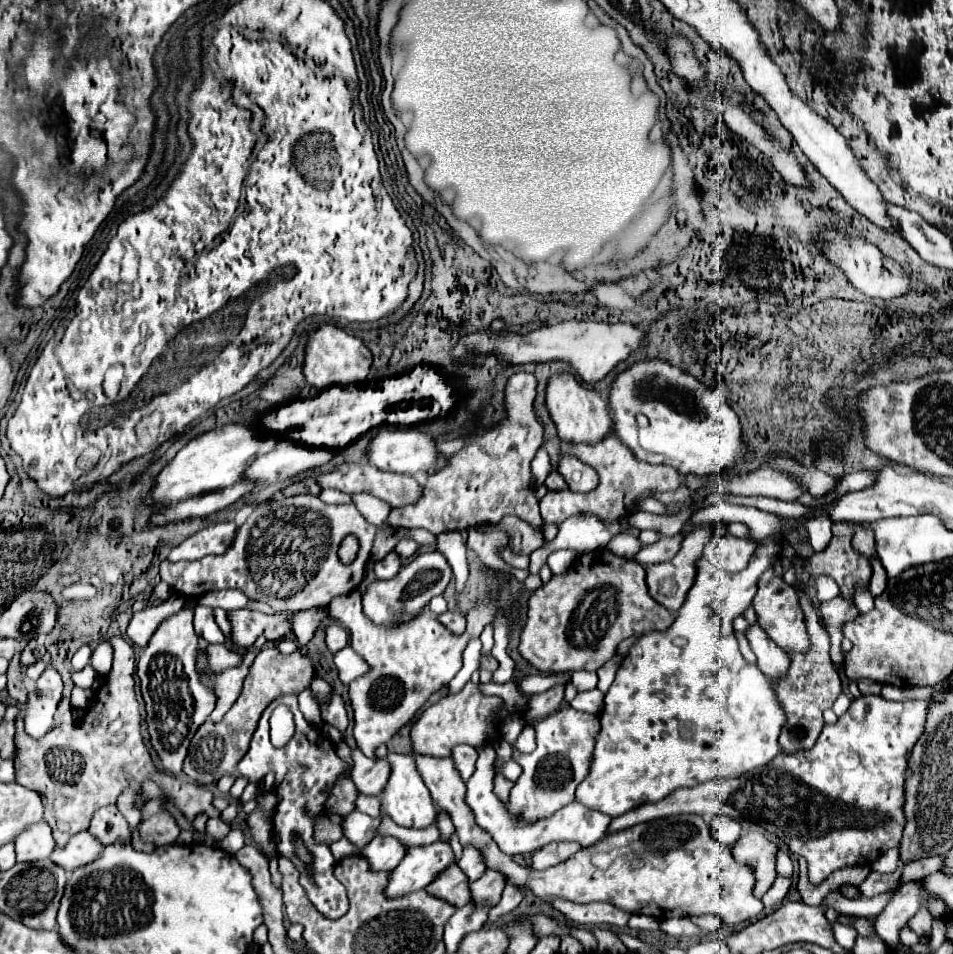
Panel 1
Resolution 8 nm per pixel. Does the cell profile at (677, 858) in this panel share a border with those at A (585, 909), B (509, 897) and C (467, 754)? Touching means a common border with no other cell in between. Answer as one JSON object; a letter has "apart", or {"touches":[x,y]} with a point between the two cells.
{"A":{"touches":[592,901]},"B":{"touches":[516,887]},"C":{"touches":[457,770]}}

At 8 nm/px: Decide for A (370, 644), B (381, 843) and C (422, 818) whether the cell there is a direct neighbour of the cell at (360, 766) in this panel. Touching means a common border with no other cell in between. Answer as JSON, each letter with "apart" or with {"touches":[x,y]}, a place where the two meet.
{"A":{"touches":[364,754]},"B":"apart","C":{"touches":[386,782]}}

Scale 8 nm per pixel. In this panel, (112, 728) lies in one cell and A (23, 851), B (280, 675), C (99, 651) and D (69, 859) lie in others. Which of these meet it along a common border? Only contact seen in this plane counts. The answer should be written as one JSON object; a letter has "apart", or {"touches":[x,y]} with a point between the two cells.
{"A":{"touches":[51,830]},"B":{"touches":[197,782]},"C":{"touches":[112,657]},"D":{"touches":[71,837]}}

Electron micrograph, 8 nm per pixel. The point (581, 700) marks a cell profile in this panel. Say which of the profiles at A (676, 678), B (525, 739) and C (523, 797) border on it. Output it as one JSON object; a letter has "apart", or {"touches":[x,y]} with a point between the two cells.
{"A":{"touches":[603,704]},"B":"apart","C":{"touches":[582,710]}}

